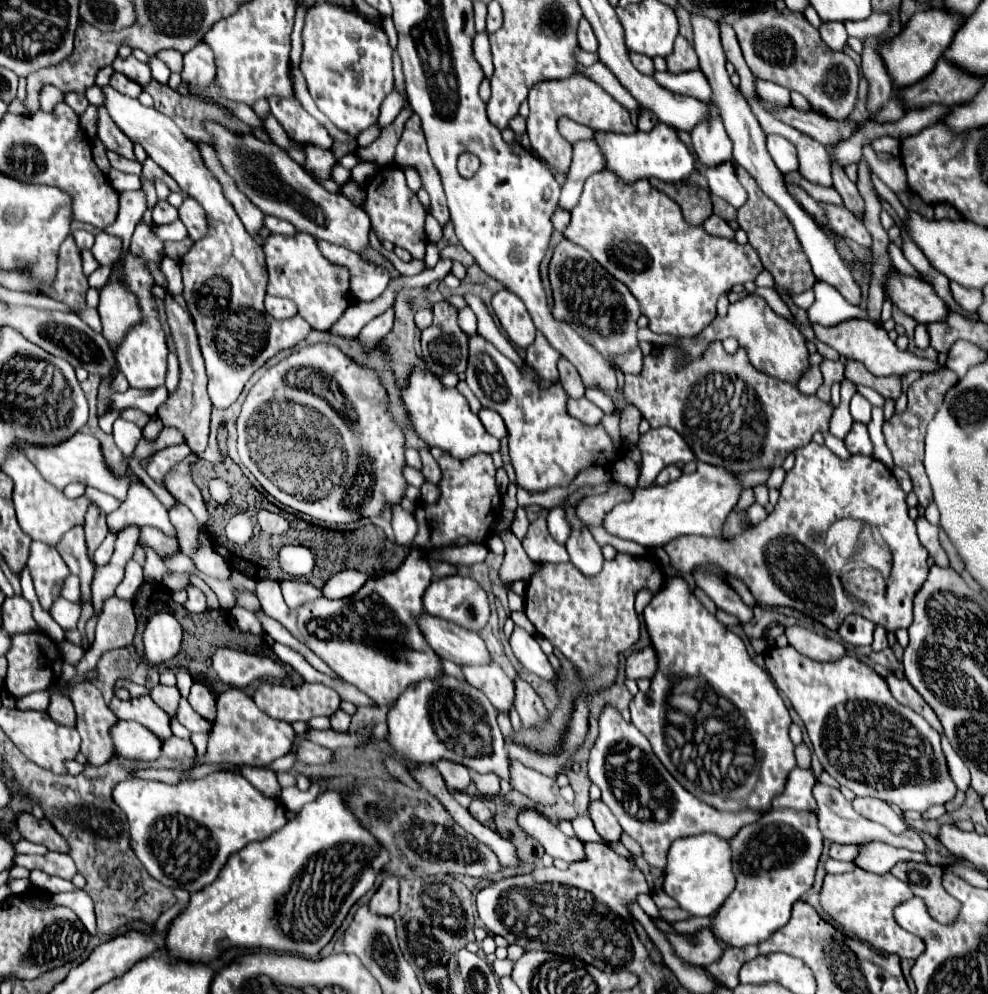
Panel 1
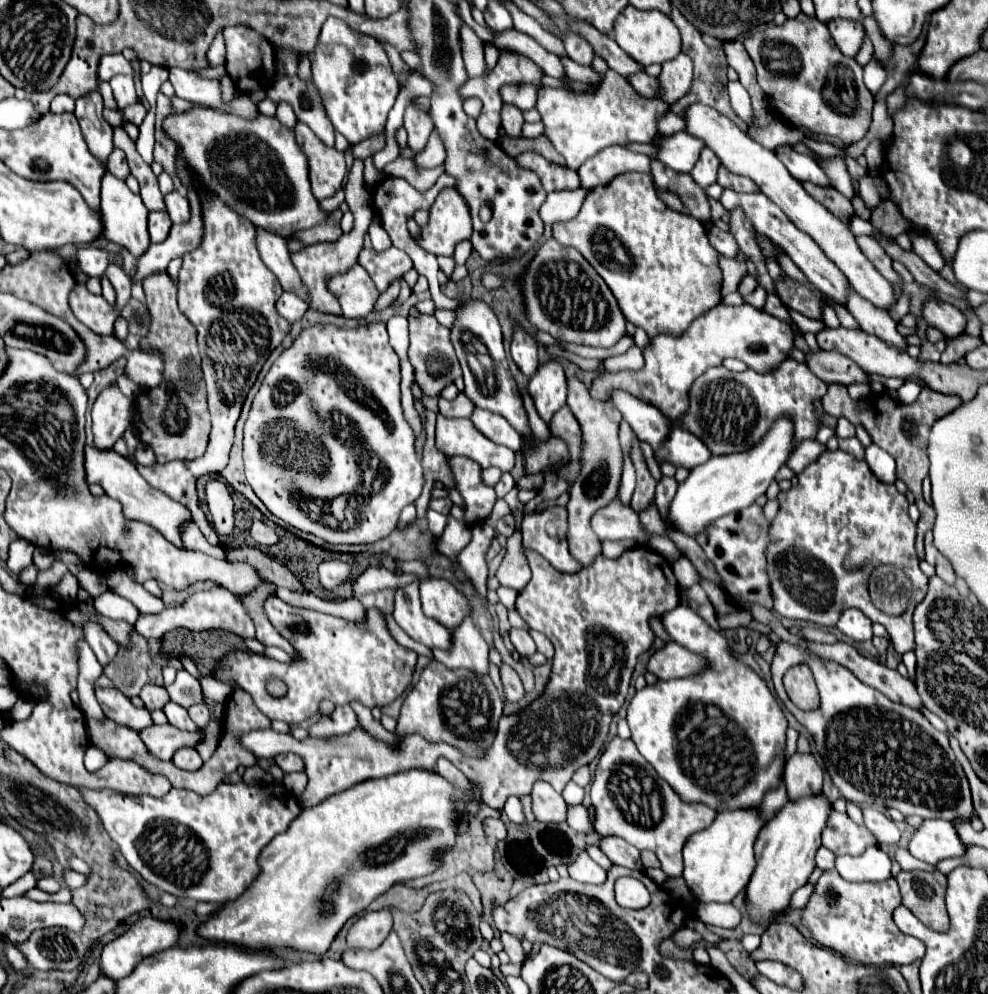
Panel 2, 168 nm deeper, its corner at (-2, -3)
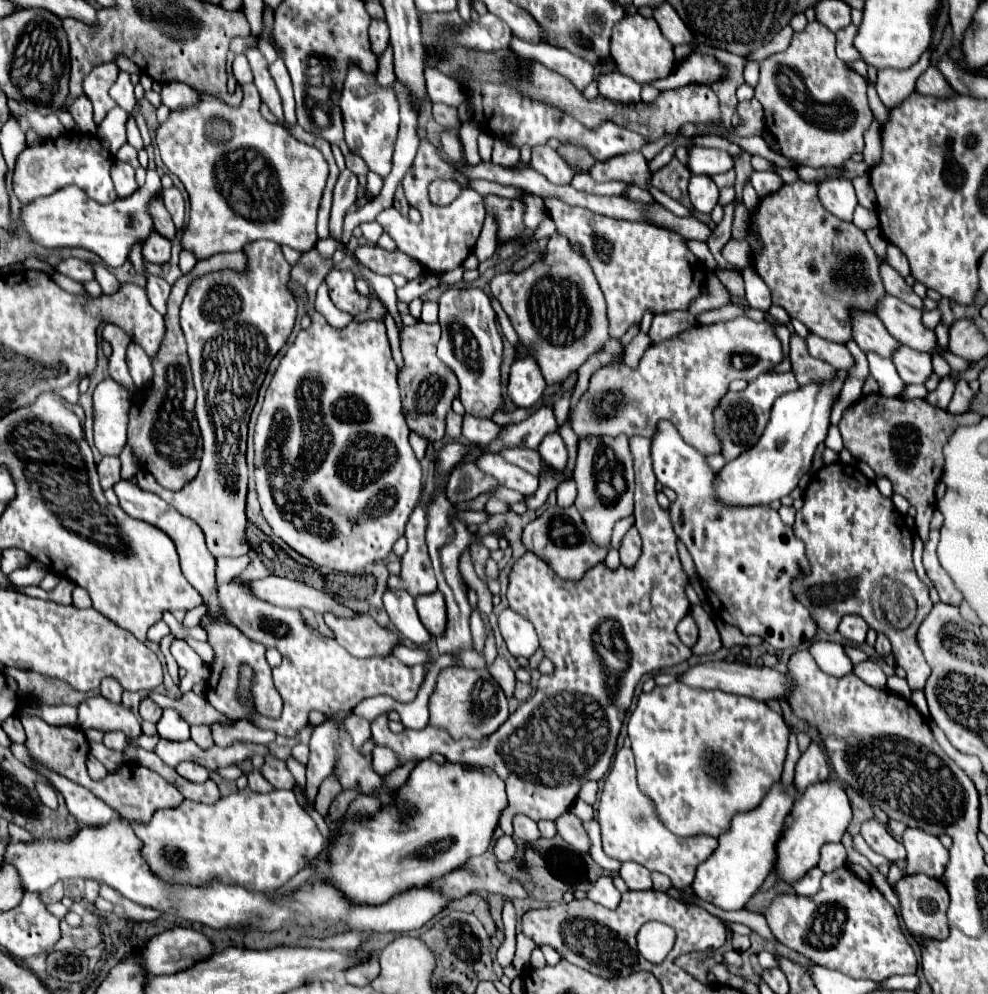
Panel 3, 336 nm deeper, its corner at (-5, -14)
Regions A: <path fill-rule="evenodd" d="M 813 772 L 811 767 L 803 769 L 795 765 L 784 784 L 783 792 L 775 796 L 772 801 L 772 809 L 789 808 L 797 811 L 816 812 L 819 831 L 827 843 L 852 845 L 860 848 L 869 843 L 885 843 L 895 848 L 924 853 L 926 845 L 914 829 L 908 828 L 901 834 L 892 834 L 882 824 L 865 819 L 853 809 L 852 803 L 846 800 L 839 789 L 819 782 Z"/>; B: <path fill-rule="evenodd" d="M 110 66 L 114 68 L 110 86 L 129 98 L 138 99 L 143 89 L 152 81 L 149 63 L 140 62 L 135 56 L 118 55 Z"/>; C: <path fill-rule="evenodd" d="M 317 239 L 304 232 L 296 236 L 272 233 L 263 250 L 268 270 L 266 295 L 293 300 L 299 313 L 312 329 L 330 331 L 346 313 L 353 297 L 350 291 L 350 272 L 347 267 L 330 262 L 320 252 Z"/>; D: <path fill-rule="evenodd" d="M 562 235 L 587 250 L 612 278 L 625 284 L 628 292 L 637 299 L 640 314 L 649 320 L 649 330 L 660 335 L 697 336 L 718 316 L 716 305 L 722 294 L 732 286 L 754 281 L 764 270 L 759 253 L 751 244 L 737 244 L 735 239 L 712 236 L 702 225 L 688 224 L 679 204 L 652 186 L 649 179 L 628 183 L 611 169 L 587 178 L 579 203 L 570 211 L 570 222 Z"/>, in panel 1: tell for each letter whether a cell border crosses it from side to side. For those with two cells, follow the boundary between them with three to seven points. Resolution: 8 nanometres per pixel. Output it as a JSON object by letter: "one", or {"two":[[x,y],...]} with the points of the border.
{"A":{"two":[[818,781],[811,791],[815,800],[816,811]]},"B":{"two":[[114,71],[124,73],[144,87]]},"C":"one","D":"one"}

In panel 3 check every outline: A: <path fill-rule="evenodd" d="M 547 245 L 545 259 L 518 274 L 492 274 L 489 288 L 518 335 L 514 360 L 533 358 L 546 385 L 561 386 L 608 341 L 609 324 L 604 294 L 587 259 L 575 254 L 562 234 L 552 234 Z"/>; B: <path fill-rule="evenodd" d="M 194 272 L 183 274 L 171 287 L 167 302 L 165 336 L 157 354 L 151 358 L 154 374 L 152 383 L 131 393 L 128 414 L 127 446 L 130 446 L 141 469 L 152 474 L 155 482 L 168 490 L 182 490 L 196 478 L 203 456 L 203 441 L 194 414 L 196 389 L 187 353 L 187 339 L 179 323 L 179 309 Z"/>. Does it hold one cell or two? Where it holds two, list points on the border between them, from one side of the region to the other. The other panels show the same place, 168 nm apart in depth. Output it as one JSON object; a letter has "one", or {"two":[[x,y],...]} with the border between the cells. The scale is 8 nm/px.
{"A":"one","B":"one"}

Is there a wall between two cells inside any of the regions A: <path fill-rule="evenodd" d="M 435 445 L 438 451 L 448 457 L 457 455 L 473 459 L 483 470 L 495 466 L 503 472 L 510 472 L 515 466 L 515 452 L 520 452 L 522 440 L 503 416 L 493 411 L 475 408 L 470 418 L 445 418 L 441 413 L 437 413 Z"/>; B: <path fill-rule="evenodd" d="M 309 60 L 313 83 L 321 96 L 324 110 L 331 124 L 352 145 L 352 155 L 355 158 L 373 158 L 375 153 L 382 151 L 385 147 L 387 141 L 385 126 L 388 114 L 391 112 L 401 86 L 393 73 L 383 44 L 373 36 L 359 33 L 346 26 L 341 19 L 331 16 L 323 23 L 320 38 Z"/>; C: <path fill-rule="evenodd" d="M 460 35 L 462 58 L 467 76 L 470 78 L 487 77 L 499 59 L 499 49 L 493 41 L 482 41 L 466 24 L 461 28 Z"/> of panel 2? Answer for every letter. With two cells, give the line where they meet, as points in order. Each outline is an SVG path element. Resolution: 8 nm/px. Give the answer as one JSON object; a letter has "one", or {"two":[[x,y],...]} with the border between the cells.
{"A":{"two":[[470,417],[472,424],[487,438],[510,448],[514,452]]},"B":{"two":[[384,130],[368,137],[352,145]]},"C":{"two":[[484,42],[482,44],[482,52],[486,61],[485,75]]}}

